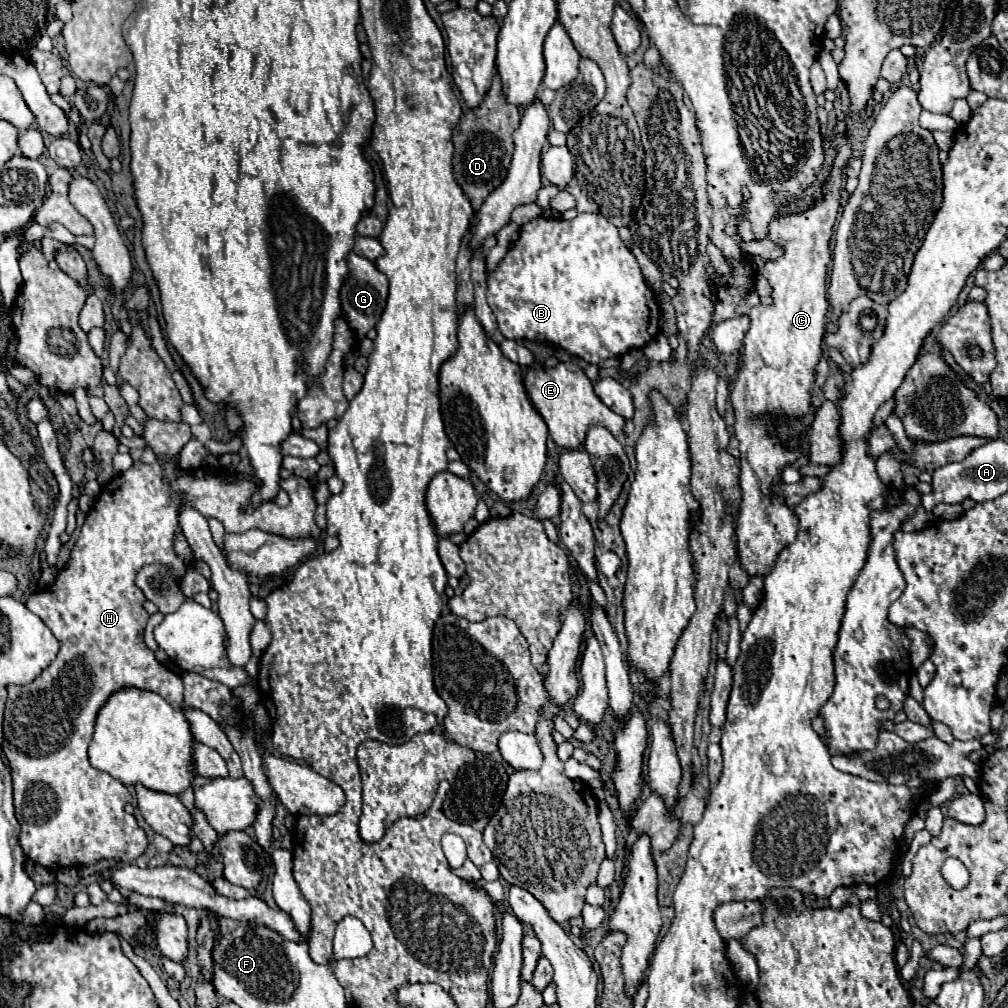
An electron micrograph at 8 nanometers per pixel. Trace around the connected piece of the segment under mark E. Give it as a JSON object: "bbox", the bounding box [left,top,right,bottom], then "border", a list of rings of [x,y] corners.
{"bbox":[524,362,624,450],"border":[[[560,362],[552,368],[544,368],[544,366],[524,368],[524,388],[532,406],[546,422],[552,440],[566,450],[576,450],[578,446],[582,446],[590,426],[604,426],[614,436],[618,436],[624,428],[624,418],[612,412],[596,396],[592,380],[584,374],[584,370],[580,370],[572,362]]]}

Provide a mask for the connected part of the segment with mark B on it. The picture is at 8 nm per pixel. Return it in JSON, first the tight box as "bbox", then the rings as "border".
{"bbox":[488,214,658,364],"border":[[[578,214],[574,220],[550,220],[550,218],[540,216],[540,218],[534,218],[532,222],[524,224],[520,228],[518,246],[514,244],[506,252],[500,266],[488,276],[488,306],[492,308],[492,312],[498,320],[498,330],[502,332],[504,338],[510,338],[510,340],[538,340],[538,338],[544,338],[544,342],[556,344],[556,346],[568,350],[572,356],[582,358],[588,364],[598,364],[606,358],[624,356],[632,348],[646,346],[654,338],[654,334],[658,334],[658,304],[654,300],[654,292],[652,292],[652,288],[648,288],[636,258],[632,256],[632,252],[620,240],[618,228],[600,214]]]}

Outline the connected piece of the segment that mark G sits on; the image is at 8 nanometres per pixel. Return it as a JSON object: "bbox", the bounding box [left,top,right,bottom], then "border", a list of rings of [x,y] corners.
{"bbox":[340,252,388,336],"border":[[[350,252],[346,256],[346,262],[348,262],[348,268],[350,268],[350,274],[340,288],[342,314],[356,334],[366,336],[376,326],[376,322],[380,320],[380,316],[384,312],[386,296],[388,296],[388,278],[376,268],[374,262],[370,262],[364,256],[356,256],[354,252]]]}

